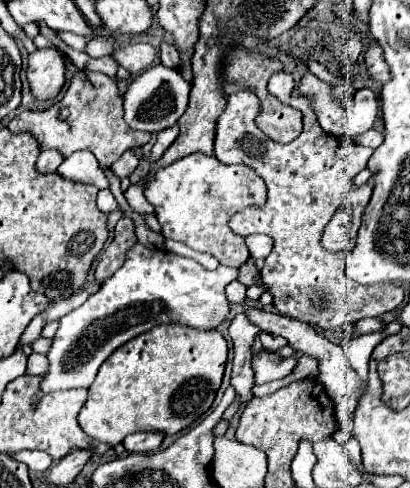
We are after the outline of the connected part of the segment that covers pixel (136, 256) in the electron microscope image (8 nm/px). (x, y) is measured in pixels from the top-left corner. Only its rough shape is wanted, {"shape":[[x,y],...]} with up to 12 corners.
{"shape":[[135,242],[59,320],[41,394],[159,324],[215,330],[239,268]]}

